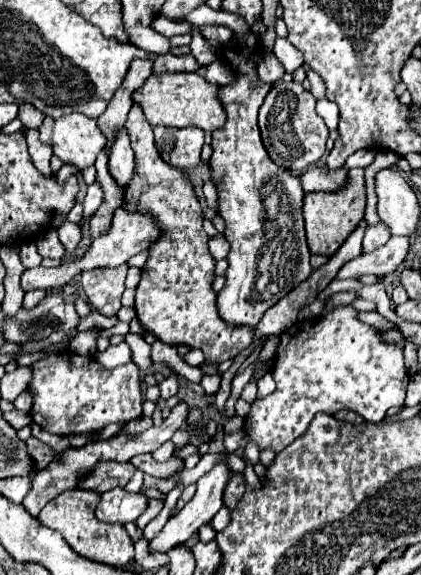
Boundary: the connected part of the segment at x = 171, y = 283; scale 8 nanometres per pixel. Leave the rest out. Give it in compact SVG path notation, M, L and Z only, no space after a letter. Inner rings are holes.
M133 105L125 123L125 129L131 137L131 147L135 151L135 175L131 177L131 183L123 187L127 195L123 195L123 209L139 211L143 215L151 215L155 219L155 225L161 229L161 235L155 243L149 247L149 257L141 269L141 283L137 285L135 293L135 311L141 325L151 331L159 341L167 345L187 345L193 349L201 349L205 353L207 361L223 363L227 359L233 359L239 351L243 351L251 339L253 339L253 327L231 327L227 325L219 313L217 313L217 295L211 289L211 281L215 279L215 259L209 255L207 249L207 233L203 231L203 209L199 205L199 199L193 191L193 185L185 171L179 171L171 165L167 165L155 145L153 145L153 127L147 123L141 107Z

